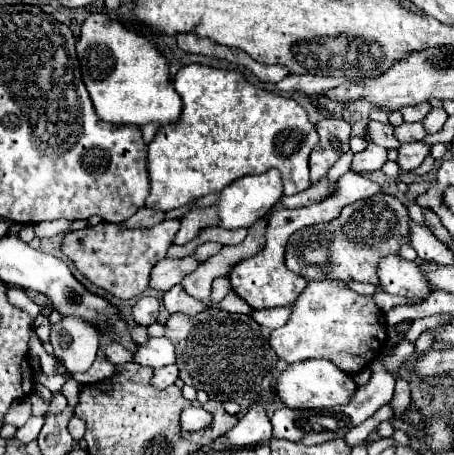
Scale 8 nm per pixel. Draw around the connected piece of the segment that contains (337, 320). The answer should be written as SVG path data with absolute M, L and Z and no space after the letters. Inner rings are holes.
M337 279L309 281L297 297L289 321L273 329L269 345L279 359L293 363L309 357L327 357L345 373L359 373L381 355L387 343L385 315L377 309L369 295L359 295Z

